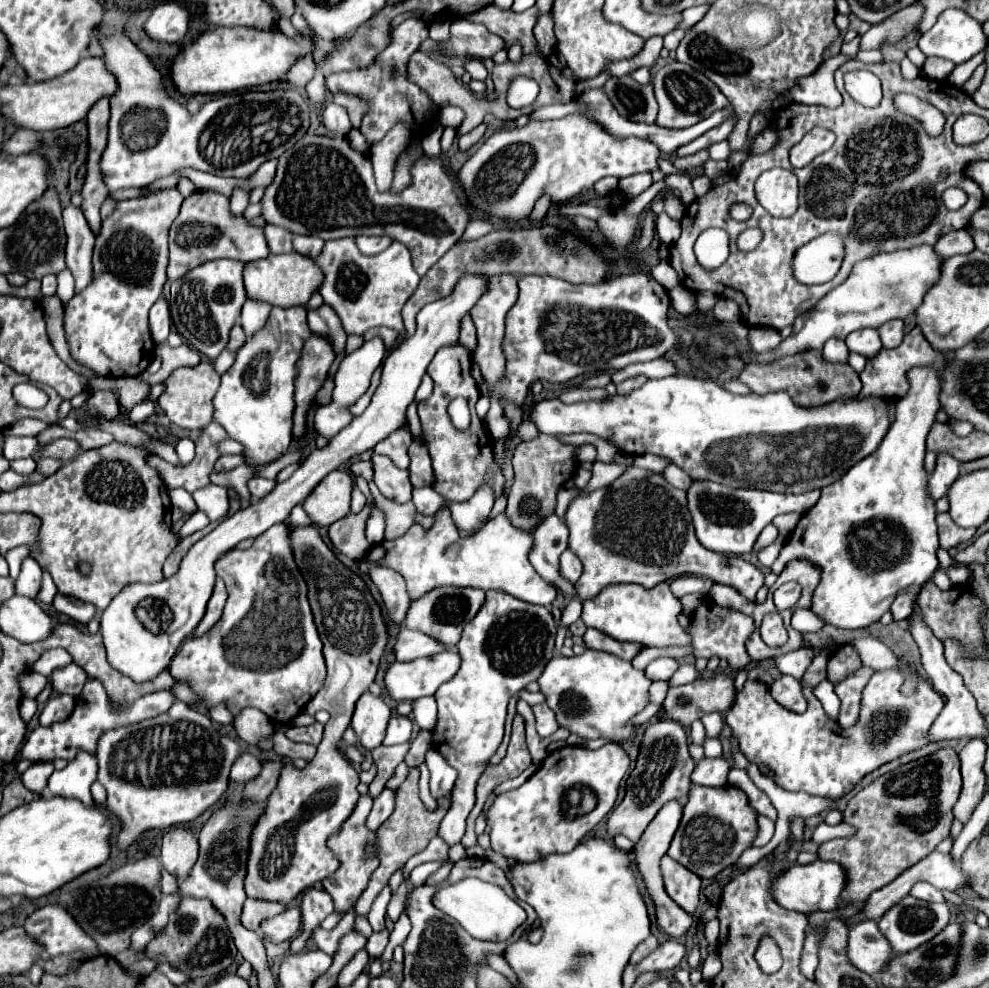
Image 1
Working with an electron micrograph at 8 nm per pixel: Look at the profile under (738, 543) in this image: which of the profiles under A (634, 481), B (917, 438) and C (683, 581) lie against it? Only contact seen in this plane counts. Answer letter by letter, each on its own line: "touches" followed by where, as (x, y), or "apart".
A: touches (705, 546)
B: touches (814, 504)
C: apart

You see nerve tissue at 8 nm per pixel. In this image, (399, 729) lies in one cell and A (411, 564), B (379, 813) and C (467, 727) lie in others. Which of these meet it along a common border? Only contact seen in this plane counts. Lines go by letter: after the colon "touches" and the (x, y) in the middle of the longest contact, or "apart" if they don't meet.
A: apart
B: apart
C: apart

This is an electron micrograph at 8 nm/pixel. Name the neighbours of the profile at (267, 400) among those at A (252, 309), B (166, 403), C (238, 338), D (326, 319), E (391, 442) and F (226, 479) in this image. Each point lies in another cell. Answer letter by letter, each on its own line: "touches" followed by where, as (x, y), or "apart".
A: touches (263, 327)
B: touches (213, 397)
C: touches (242, 344)
D: touches (307, 321)
E: apart
F: touches (250, 467)

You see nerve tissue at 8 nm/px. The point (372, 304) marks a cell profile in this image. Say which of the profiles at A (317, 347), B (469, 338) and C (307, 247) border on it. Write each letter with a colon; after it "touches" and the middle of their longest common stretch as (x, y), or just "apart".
A: apart
B: apart
C: touches (320, 252)

